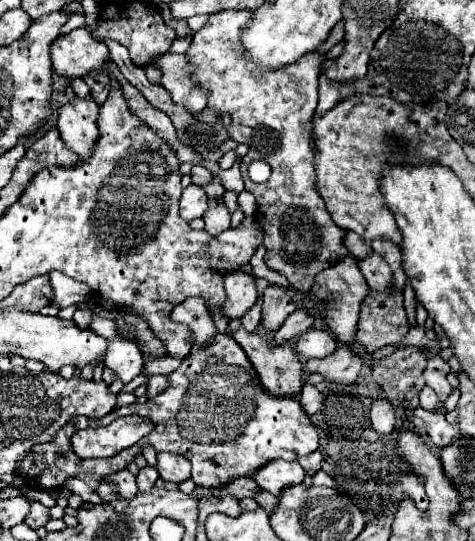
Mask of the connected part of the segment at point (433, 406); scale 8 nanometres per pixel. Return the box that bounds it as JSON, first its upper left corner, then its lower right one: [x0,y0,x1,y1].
[419,386,441,412]

